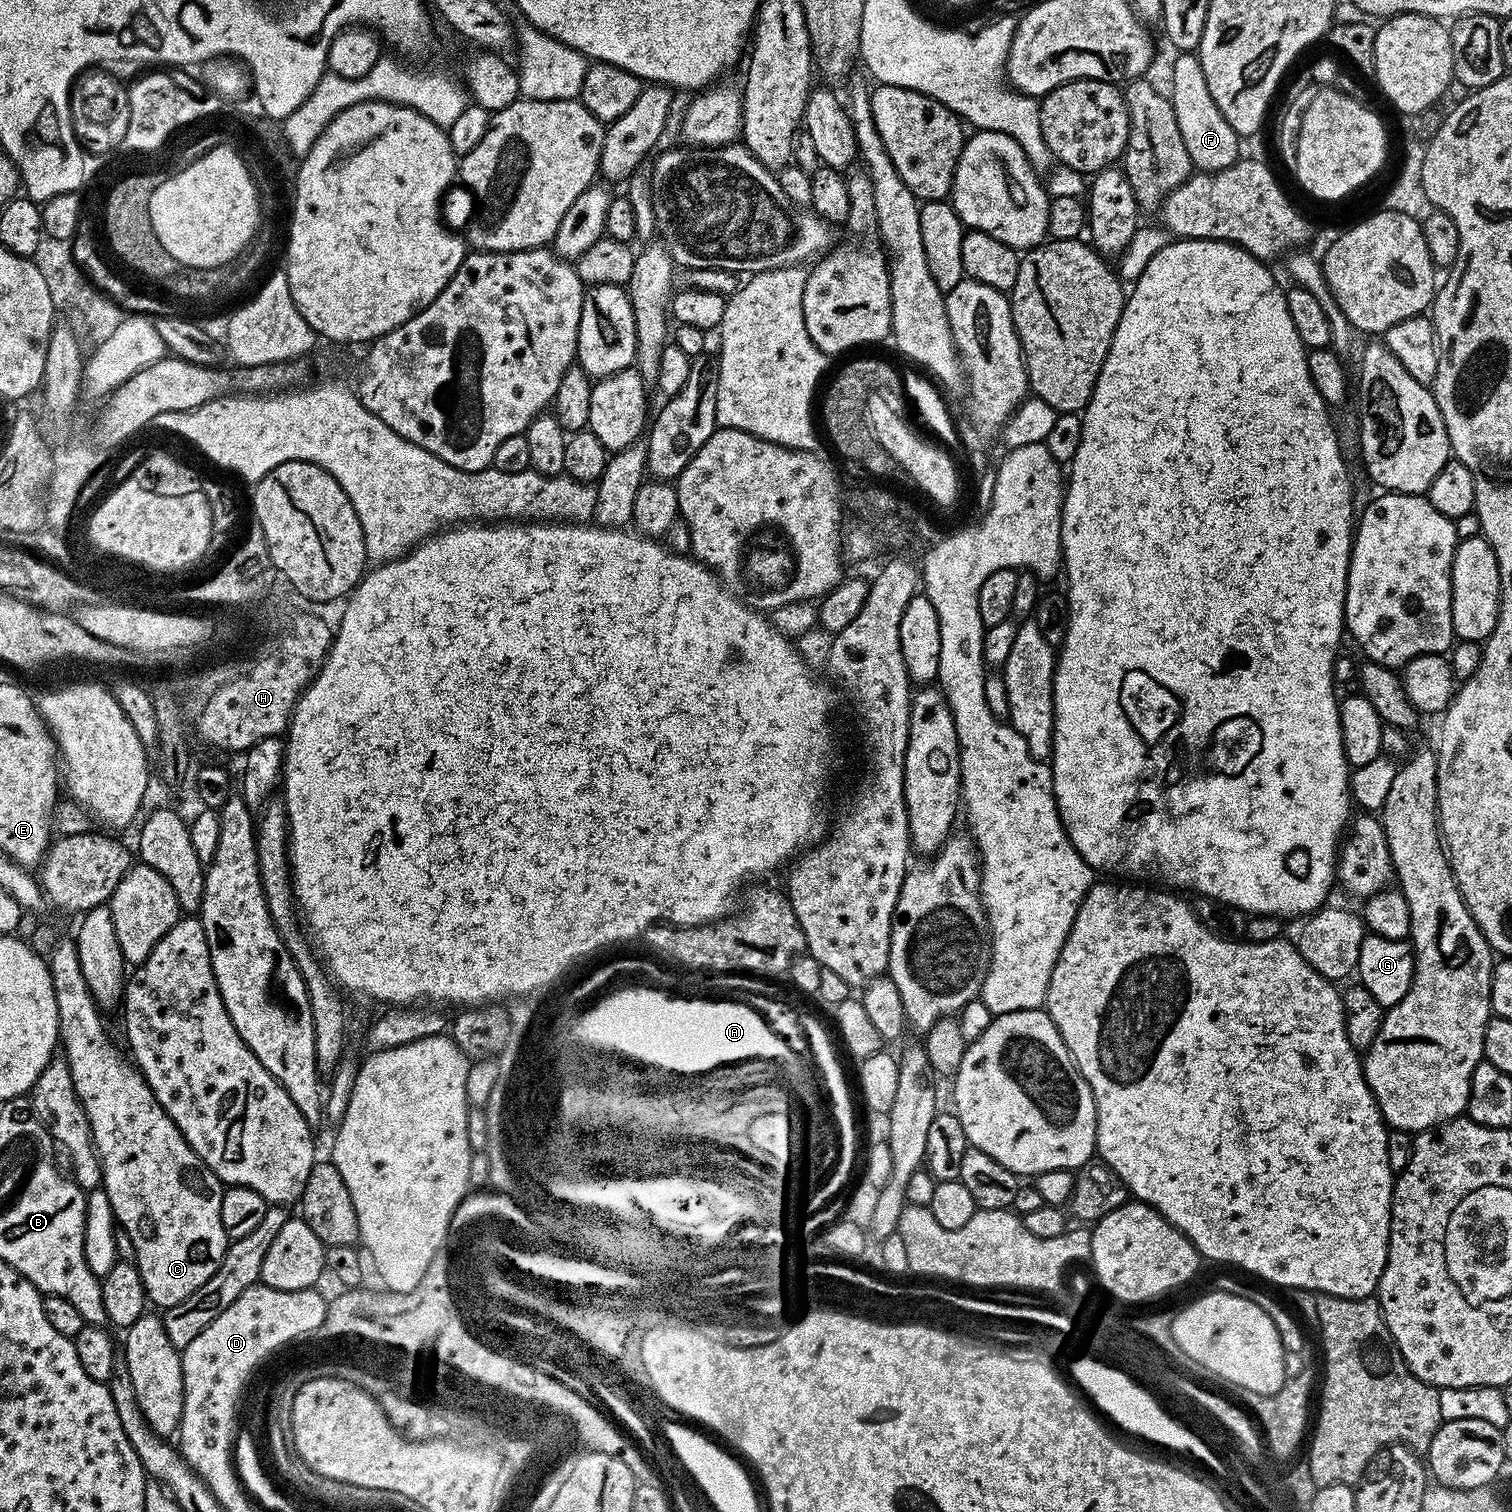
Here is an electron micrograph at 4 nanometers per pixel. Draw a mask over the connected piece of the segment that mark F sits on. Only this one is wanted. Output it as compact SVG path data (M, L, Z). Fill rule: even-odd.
M1180 54L1172 64L1172 92L1170 99L1174 118L1178 118L1178 134L1186 142L1186 154L1190 154L1193 169L1202 172L1221 172L1240 159L1240 135L1222 118L1218 102L1210 95L1210 86L1206 86L1206 74L1202 74L1200 57L1196 54Z

